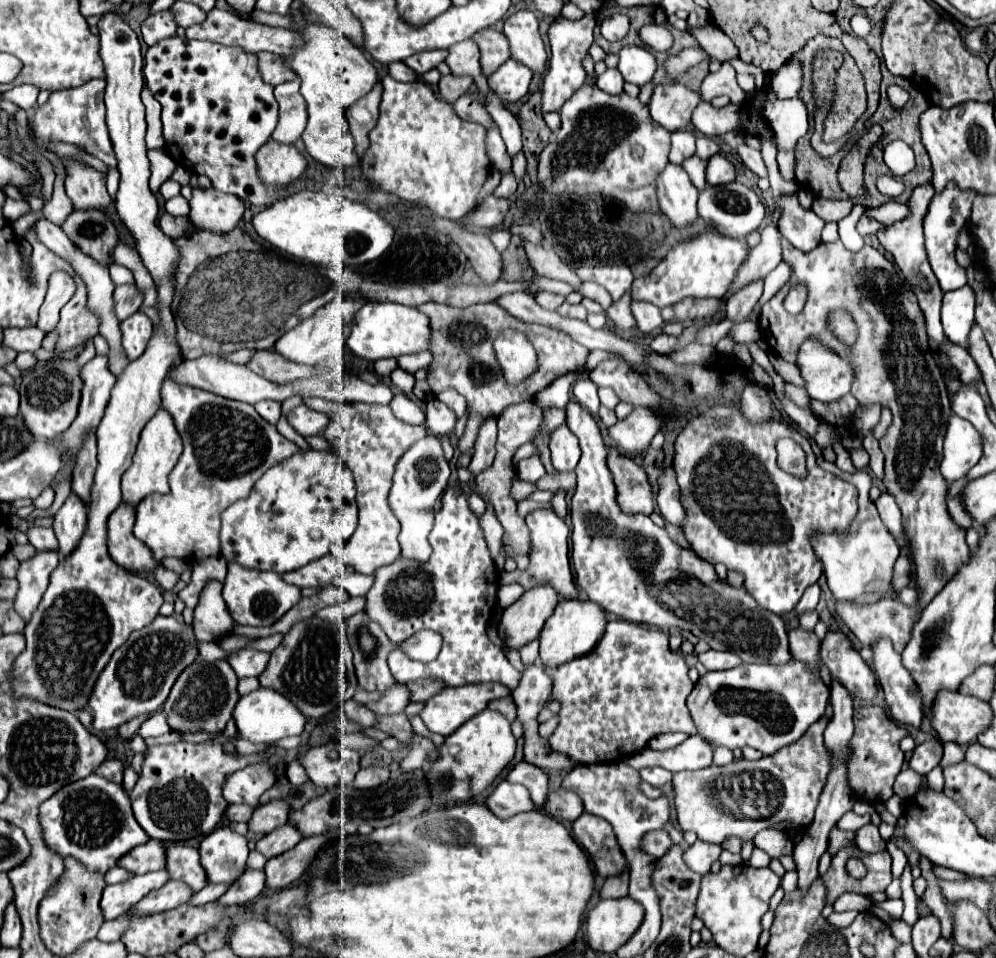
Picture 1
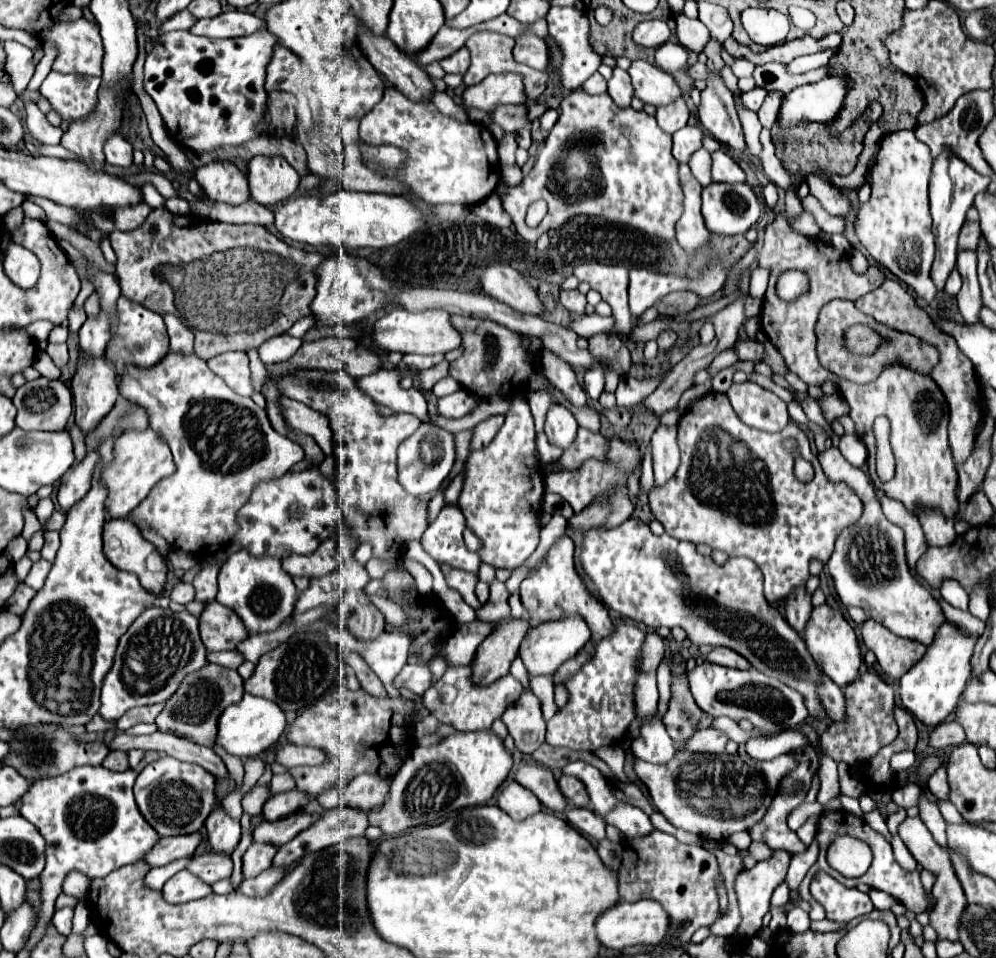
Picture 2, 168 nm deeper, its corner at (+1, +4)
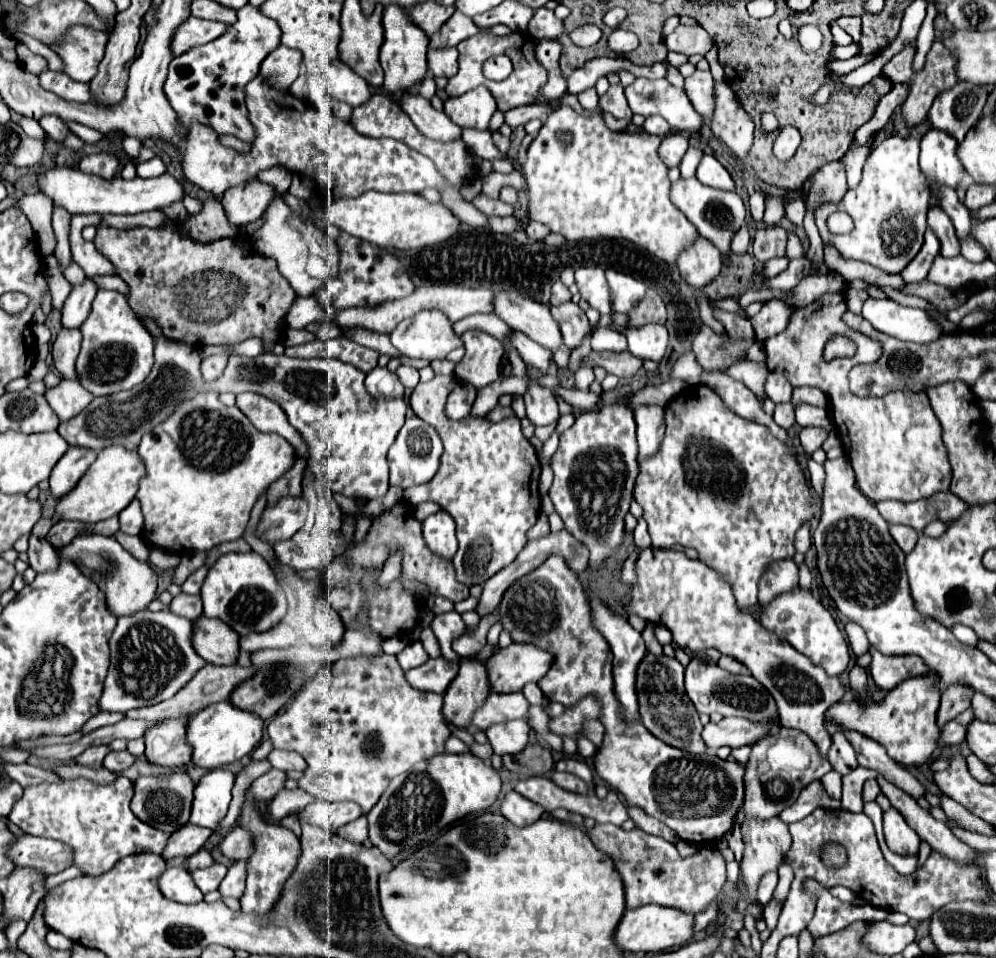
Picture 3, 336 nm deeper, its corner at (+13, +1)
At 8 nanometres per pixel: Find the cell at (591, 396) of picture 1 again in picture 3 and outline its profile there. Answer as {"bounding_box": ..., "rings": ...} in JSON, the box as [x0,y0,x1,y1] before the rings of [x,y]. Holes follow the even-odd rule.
{"bounding_box":[575,366,593,390],"rings":[[[581,366],[581,368],[575,372],[575,386],[577,386],[579,390],[585,390],[585,388],[589,388],[591,382],[593,382],[593,368]]]}

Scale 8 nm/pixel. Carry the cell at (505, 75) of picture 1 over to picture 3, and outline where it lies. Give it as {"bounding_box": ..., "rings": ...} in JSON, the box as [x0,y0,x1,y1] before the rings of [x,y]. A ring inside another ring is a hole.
{"bounding_box":[443,86,495,130],"rings":[[[485,86],[469,90],[457,98],[447,98],[443,104],[443,112],[453,124],[475,130],[489,130],[489,120],[495,110],[495,98]]]}

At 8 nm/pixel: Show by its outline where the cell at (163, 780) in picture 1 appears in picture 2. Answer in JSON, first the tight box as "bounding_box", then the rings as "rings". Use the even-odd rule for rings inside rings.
{"bounding_box":[135,757,217,835],"rings":[[[161,757],[149,763],[135,781],[135,801],[145,821],[161,835],[189,835],[203,829],[209,813],[217,805],[215,777],[201,765],[185,763],[175,757]]]}

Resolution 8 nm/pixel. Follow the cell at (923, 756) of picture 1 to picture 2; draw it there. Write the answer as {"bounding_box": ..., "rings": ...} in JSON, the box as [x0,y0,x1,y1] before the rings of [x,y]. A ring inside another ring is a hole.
{"bounding_box":[929,721,965,749],"rings":[[[945,721],[945,723],[937,725],[933,729],[933,733],[929,735],[929,747],[943,749],[943,747],[959,745],[963,739],[965,739],[965,735],[963,735],[961,725],[955,721]]]}

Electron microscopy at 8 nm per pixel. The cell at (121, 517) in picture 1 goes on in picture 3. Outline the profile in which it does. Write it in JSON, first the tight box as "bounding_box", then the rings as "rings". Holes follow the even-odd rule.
{"bounding_box":[59,534,157,618],"rings":[[[101,534],[77,536],[77,538],[71,540],[71,544],[67,544],[59,552],[59,556],[67,558],[67,560],[71,560],[75,564],[79,560],[81,570],[87,576],[91,576],[91,580],[95,580],[99,584],[101,592],[105,592],[107,608],[115,614],[115,618],[133,616],[135,612],[145,610],[151,604],[151,600],[155,598],[157,576],[151,570],[151,566],[135,560],[113,536],[101,536]],[[93,552],[99,552],[99,554],[93,554]],[[83,554],[89,554],[89,556],[83,556]]]}

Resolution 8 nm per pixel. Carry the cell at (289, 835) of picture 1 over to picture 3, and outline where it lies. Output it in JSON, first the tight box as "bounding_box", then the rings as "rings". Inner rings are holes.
{"bounding_box":[219,860,247,900],"rings":[[[245,860],[235,862],[235,864],[229,868],[227,876],[223,878],[223,882],[221,882],[221,886],[219,886],[221,896],[223,896],[223,898],[231,896],[231,898],[237,898],[237,900],[239,900],[239,898],[243,896],[243,892],[245,892],[245,876],[247,876],[247,872],[245,872]]]}

